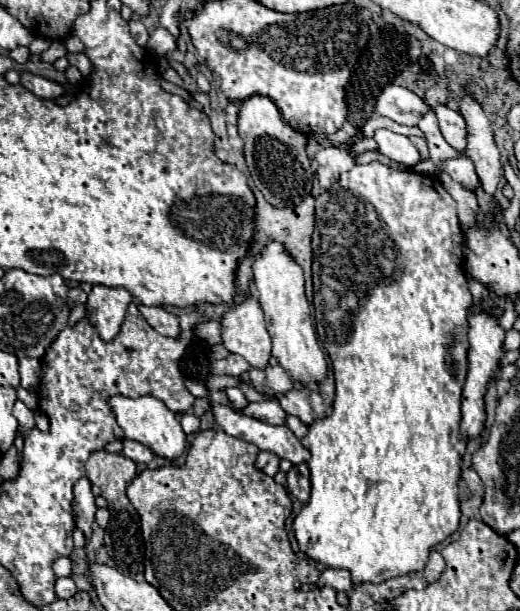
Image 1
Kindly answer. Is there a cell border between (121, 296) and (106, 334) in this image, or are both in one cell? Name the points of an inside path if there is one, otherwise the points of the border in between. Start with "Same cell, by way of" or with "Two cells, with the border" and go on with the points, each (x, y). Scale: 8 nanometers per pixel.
Same cell, by way of (110, 298), (115, 320)

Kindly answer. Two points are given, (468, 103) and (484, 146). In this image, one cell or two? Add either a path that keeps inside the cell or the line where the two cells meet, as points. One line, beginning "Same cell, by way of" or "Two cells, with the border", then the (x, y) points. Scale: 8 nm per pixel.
Same cell, by way of (477, 125)

